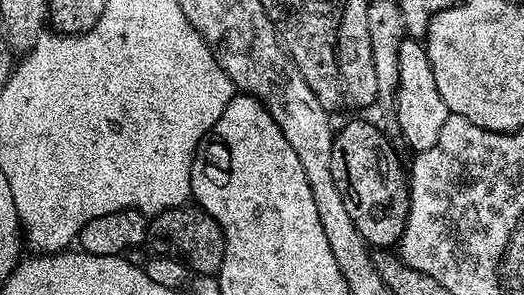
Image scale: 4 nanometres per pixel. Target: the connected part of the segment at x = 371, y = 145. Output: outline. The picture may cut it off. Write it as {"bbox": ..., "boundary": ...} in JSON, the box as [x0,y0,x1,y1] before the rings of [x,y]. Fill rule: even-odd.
{"bbox":[330,122,410,248],"boundary":[[[348,122],[335,131],[330,152],[330,169],[334,172],[334,184],[342,192],[346,213],[354,220],[354,228],[362,232],[365,242],[372,248],[392,248],[399,243],[408,223],[408,204],[410,201],[410,178],[406,166],[400,163],[398,155],[392,151],[388,138],[372,122]]]}

